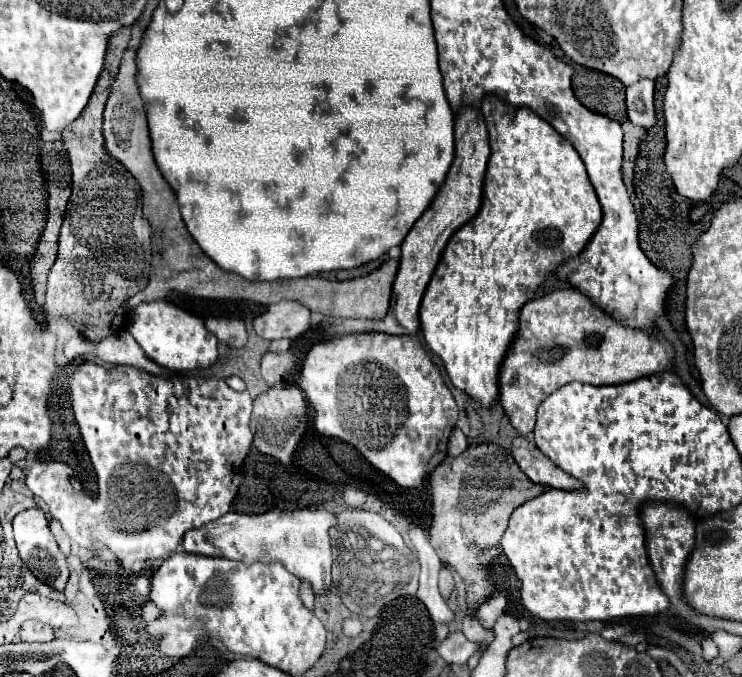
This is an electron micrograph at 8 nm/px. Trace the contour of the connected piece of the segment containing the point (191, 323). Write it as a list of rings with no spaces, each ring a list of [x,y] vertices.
[[[165,299],[137,305],[131,313],[129,331],[147,353],[147,357],[169,371],[207,369],[217,359],[217,337],[213,337],[213,333],[205,329],[203,319]]]

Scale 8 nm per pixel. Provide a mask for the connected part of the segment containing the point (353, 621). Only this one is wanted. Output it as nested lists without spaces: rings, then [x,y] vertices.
[[[349,617],[349,619],[345,619],[345,623],[343,623],[343,633],[347,635],[347,637],[355,637],[355,635],[359,635],[361,633],[361,621],[357,619],[357,617]]]

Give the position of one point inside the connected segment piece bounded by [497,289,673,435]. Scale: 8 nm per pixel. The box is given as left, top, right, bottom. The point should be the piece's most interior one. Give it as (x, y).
(562, 337)

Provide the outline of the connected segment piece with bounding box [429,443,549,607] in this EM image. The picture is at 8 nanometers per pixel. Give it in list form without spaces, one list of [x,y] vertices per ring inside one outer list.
[[[495,443],[467,447],[457,457],[447,457],[431,473],[433,523],[429,529],[431,545],[443,563],[453,567],[467,581],[467,601],[471,607],[493,595],[493,583],[487,567],[481,567],[477,555],[501,541],[511,513],[525,501],[545,493],[549,487],[533,483],[515,463],[513,455]]]

